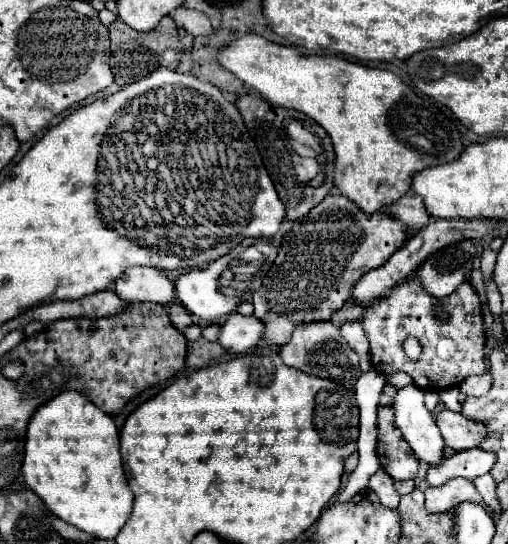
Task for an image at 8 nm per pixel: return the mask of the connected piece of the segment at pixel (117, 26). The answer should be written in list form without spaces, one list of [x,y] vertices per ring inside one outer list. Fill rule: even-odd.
[[[162,17],[162,21],[158,23],[158,31],[152,29],[148,33],[140,33],[132,27],[128,27],[122,21],[114,21],[110,27],[110,41],[112,41],[112,49],[110,49],[110,67],[114,73],[114,83],[118,83],[120,87],[134,83],[146,75],[150,75],[152,71],[156,71],[160,67],[162,55],[166,49],[178,49],[180,41],[178,41],[178,31],[176,25],[172,21],[172,17]],[[120,45],[120,47],[118,47]]]

